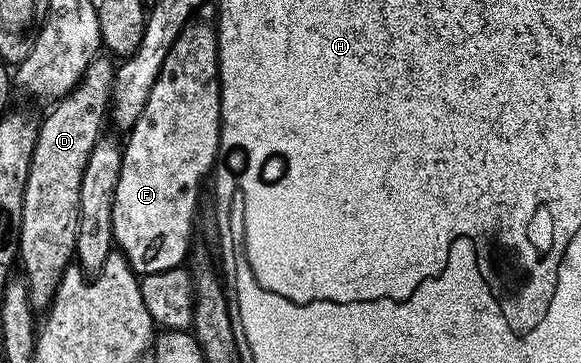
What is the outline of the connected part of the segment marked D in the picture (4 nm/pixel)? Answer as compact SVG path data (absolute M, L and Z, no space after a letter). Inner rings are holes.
M106 55L93 59L75 89L57 100L53 104L54 109L40 123L24 186L17 236L18 259L24 269L22 273L33 310L47 310L65 269L75 256L79 190L90 152L102 134L102 123L104 119L106 121L110 107L116 68L111 61Z

